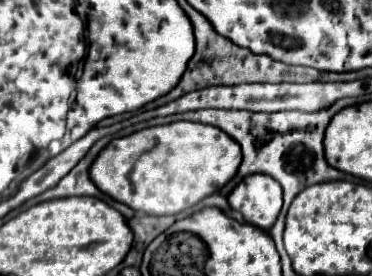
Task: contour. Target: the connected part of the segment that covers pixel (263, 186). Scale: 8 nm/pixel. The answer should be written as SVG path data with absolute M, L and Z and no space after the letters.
M254 173L234 187L228 195L228 203L240 209L246 223L268 231L282 209L282 187L270 175Z

